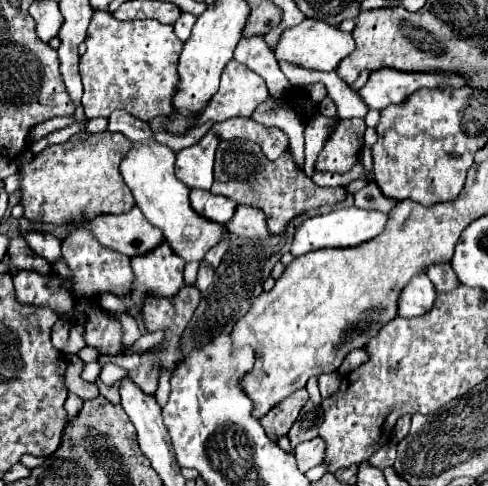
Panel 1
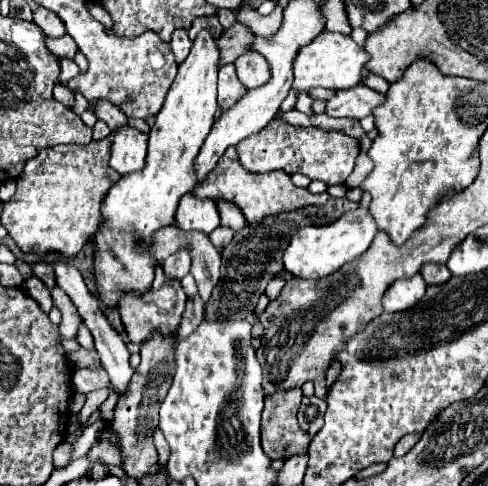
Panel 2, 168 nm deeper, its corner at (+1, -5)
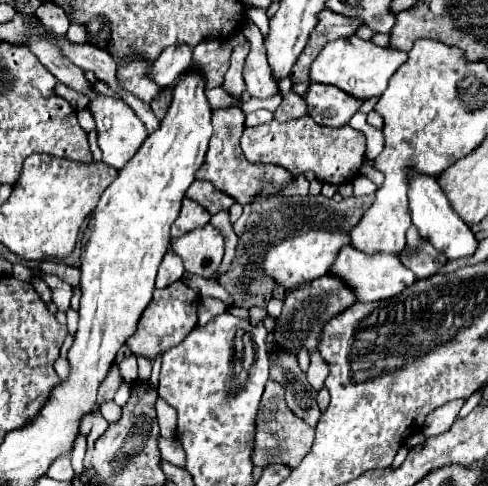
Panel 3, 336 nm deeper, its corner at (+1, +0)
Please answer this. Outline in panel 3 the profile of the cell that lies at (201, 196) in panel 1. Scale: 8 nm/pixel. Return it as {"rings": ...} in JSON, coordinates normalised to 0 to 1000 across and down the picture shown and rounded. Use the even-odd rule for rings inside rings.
{"rings":[[[375,407],[375,424],[371,424],[371,440],[367,449],[355,457],[350,465],[350,486],[367,486],[367,481],[379,481],[383,473],[395,473],[395,469],[408,469],[408,465],[420,465],[428,457],[432,440],[412,424],[404,420],[400,412],[391,407]]]}

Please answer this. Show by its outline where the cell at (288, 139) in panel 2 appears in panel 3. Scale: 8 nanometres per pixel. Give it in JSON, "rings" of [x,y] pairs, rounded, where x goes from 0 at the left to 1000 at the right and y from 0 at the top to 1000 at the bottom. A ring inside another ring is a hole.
{"rings":[[[617,239],[584,255],[559,247],[551,255],[502,263],[494,280],[494,309],[510,333],[580,342],[600,362],[637,350],[658,374],[695,383],[719,374],[732,362],[732,350],[748,321],[748,276],[719,263],[715,255],[695,263],[674,263],[674,259],[654,259],[637,239]]]}

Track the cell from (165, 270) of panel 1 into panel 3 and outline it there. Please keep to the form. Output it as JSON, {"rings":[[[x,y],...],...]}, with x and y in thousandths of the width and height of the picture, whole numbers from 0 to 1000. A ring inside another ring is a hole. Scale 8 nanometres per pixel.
{"rings":[[[359,580],[342,593],[322,593],[314,605],[314,617],[305,621],[305,630],[293,638],[285,663],[281,663],[281,679],[268,695],[260,695],[260,712],[268,716],[273,728],[293,728],[301,737],[318,737],[326,724],[338,724],[355,712],[363,712],[383,683],[391,683],[404,667],[404,601],[395,601],[391,593],[383,593],[375,580]]]}

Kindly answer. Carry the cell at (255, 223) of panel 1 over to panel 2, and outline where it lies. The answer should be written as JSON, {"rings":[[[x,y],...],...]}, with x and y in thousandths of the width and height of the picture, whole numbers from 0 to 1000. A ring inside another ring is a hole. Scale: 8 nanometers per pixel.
{"rings":[[[441,409],[441,422],[445,422],[445,434],[449,434],[449,447],[453,447],[453,463],[461,467],[473,467],[477,475],[494,475],[502,467],[502,447],[494,438],[494,430],[473,418],[473,414],[457,414],[457,409]]]}

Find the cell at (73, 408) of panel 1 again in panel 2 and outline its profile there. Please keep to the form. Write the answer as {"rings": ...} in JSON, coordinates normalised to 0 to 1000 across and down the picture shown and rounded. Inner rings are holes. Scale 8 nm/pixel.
{"rings":[[[123,912],[109,930],[109,959],[117,967],[133,963],[145,940],[145,920],[141,916],[129,916]]]}

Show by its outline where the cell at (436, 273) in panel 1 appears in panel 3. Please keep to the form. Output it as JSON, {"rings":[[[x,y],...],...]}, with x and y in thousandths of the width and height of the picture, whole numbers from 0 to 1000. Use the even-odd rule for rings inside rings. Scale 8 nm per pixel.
{"rings":[[[842,465],[842,473],[834,475],[832,492],[822,539],[838,556],[846,556],[855,572],[879,572],[916,543],[916,531],[908,531],[908,523],[900,523],[879,498],[871,496],[850,465]],[[838,514],[848,519],[840,521]]]}

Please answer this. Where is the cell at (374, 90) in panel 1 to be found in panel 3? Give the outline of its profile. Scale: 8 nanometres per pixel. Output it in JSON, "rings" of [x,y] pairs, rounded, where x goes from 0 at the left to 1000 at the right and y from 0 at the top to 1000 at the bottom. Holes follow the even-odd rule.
{"rings":[[[645,169],[633,177],[625,206],[633,239],[658,259],[707,259],[744,214],[740,202],[707,193],[691,177],[662,177]]]}

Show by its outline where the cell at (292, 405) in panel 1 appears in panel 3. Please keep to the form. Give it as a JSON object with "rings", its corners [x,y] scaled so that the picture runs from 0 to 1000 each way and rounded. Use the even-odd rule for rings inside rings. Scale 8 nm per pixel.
{"rings":[[[551,782],[535,819],[535,856],[527,860],[527,893],[523,893],[523,959],[551,959],[551,955],[588,955],[596,963],[609,963],[621,938],[633,930],[641,914],[645,881],[629,877],[617,860],[609,860],[588,835],[584,835],[584,794]]]}

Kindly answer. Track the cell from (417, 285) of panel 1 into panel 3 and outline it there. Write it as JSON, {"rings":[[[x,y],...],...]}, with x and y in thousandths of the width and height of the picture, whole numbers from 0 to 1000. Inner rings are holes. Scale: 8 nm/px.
{"rings":[[[711,506],[695,519],[695,531],[686,535],[686,547],[678,551],[682,564],[695,564],[719,588],[727,601],[736,601],[736,621],[773,621],[773,617],[793,617],[801,609],[814,609],[830,593],[838,593],[855,572],[842,564],[838,551],[822,543],[822,535],[805,523],[744,523],[727,514],[723,506]]]}

